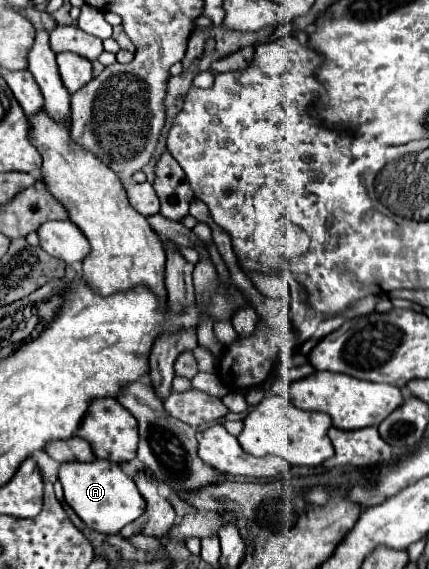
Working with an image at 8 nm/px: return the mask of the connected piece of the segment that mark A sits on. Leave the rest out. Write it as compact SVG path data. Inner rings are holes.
M95 458L93 462L65 462L59 466L59 482L65 490L65 502L93 530L101 534L119 534L119 530L145 512L145 500L131 476L115 462Z

